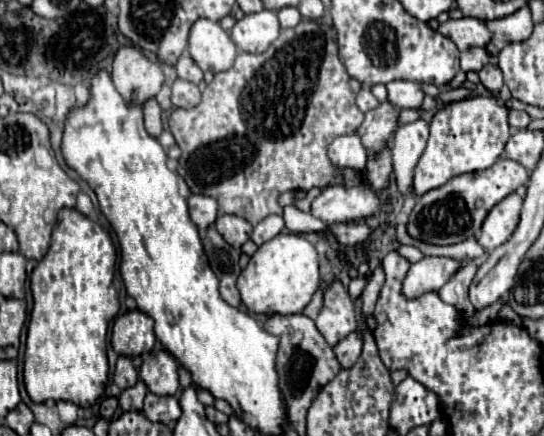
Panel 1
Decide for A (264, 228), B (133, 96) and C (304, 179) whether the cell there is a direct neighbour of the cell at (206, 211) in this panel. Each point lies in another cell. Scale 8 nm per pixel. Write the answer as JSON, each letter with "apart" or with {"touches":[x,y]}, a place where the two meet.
{"A":"apart","B":"apart","C":{"touches":[208,197]}}

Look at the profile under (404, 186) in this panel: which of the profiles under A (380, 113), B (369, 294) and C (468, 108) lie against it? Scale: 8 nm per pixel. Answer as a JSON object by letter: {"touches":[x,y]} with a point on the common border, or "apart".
{"A":{"touches":[393,136]},"B":"apart","C":{"touches":[421,154]}}

